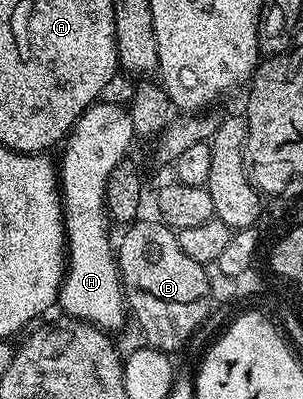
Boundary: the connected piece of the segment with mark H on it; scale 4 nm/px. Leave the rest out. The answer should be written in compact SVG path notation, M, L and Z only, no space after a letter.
M99 101L74 123L74 128L64 140L64 146L61 148L62 163L60 159L60 166L57 168L68 244L66 273L62 277L62 288L58 291L57 306L63 307L70 314L67 316L71 320L91 323L93 327L100 327L107 333L114 333L114 330L128 319L128 308L122 290L122 275L118 272L116 247L112 239L110 243L112 223L106 213L106 186L112 169L116 169L121 159L127 158L129 151L126 150L135 139L129 110L125 106L117 107L114 103Z

